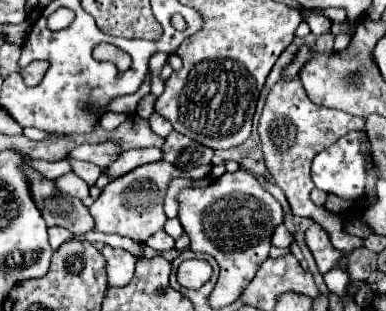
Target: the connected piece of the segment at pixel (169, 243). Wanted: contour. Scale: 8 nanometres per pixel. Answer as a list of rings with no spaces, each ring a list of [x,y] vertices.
[[[157,231],[155,235],[151,235],[149,237],[149,245],[155,249],[155,251],[167,251],[167,249],[171,249],[171,247],[175,247],[175,241],[173,241],[173,237],[169,237],[165,231]]]

